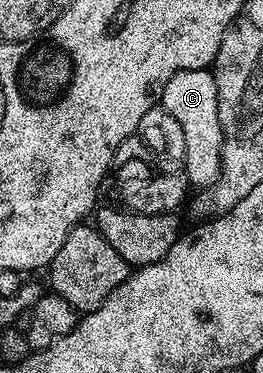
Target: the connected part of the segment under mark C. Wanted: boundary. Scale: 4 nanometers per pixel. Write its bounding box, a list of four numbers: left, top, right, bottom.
[160,69,222,186]

